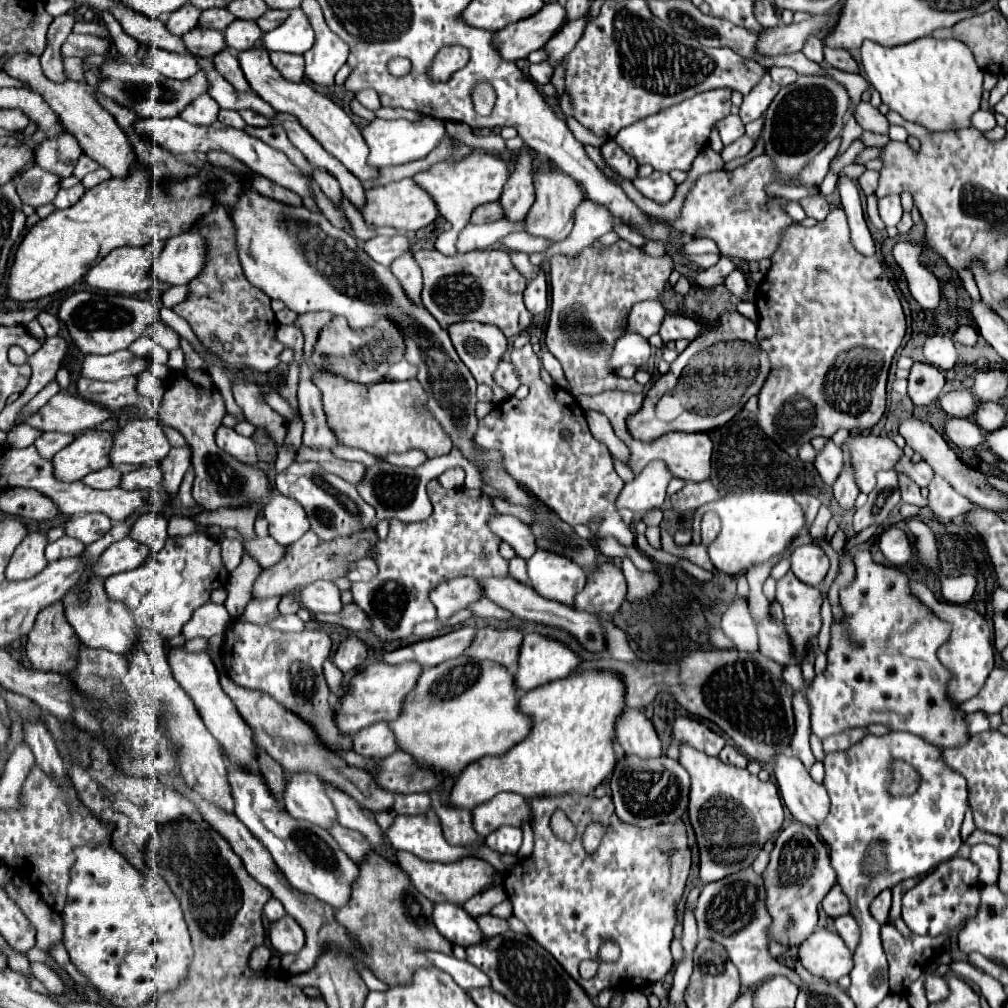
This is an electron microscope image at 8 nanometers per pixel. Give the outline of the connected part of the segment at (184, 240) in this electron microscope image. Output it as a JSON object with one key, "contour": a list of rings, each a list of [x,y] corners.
{"contour":[[[181,232],[179,236],[173,236],[171,240],[165,242],[161,256],[155,258],[155,264],[151,266],[151,278],[155,282],[165,282],[165,284],[189,284],[205,264],[205,242],[197,232]]]}

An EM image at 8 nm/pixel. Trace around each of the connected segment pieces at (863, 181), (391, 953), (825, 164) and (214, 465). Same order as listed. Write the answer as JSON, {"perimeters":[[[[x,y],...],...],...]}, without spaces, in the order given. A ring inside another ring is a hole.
{"perimeters":[[[[865,170],[865,172],[857,178],[861,190],[863,190],[867,196],[869,196],[869,194],[875,194],[875,190],[877,190],[877,180],[879,180],[879,172],[875,172],[875,170]]],[[[373,852],[359,864],[359,870],[361,872],[353,886],[349,904],[335,910],[335,918],[353,932],[353,938],[363,948],[363,956],[367,956],[367,968],[379,980],[389,986],[407,984],[415,970],[431,966],[423,952],[453,954],[453,944],[439,934],[435,922],[431,920],[431,900],[417,892],[409,876],[397,864]]],[[[835,138],[833,142],[829,142],[815,156],[815,160],[811,160],[811,164],[807,164],[807,168],[803,172],[799,172],[799,178],[803,180],[803,184],[821,184],[823,182],[823,178],[825,178],[825,174],[829,170],[829,162],[839,152],[839,144],[841,144],[841,138]]],[[[199,372],[199,380],[173,380],[169,386],[161,412],[159,422],[177,428],[187,444],[193,450],[193,468],[195,468],[195,482],[193,482],[193,498],[205,510],[219,510],[219,508],[243,508],[249,504],[263,504],[269,496],[269,482],[261,468],[247,468],[239,464],[233,456],[221,452],[215,444],[215,430],[221,426],[221,418],[225,416],[225,402],[221,392],[211,384],[207,372]]]]}

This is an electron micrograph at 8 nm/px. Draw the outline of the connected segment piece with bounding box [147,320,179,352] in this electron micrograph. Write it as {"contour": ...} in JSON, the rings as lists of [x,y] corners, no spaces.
{"contour":[[[155,320],[155,324],[151,324],[147,328],[147,336],[151,336],[153,340],[157,340],[165,350],[177,350],[179,348],[179,336],[177,332],[173,332],[169,326],[165,326],[161,320]]]}

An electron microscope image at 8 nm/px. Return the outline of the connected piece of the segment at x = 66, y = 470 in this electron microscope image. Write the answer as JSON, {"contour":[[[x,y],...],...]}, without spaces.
{"contour":[[[87,430],[79,434],[67,448],[53,456],[55,478],[63,482],[77,482],[89,472],[101,470],[109,464],[109,450],[113,434]]]}

